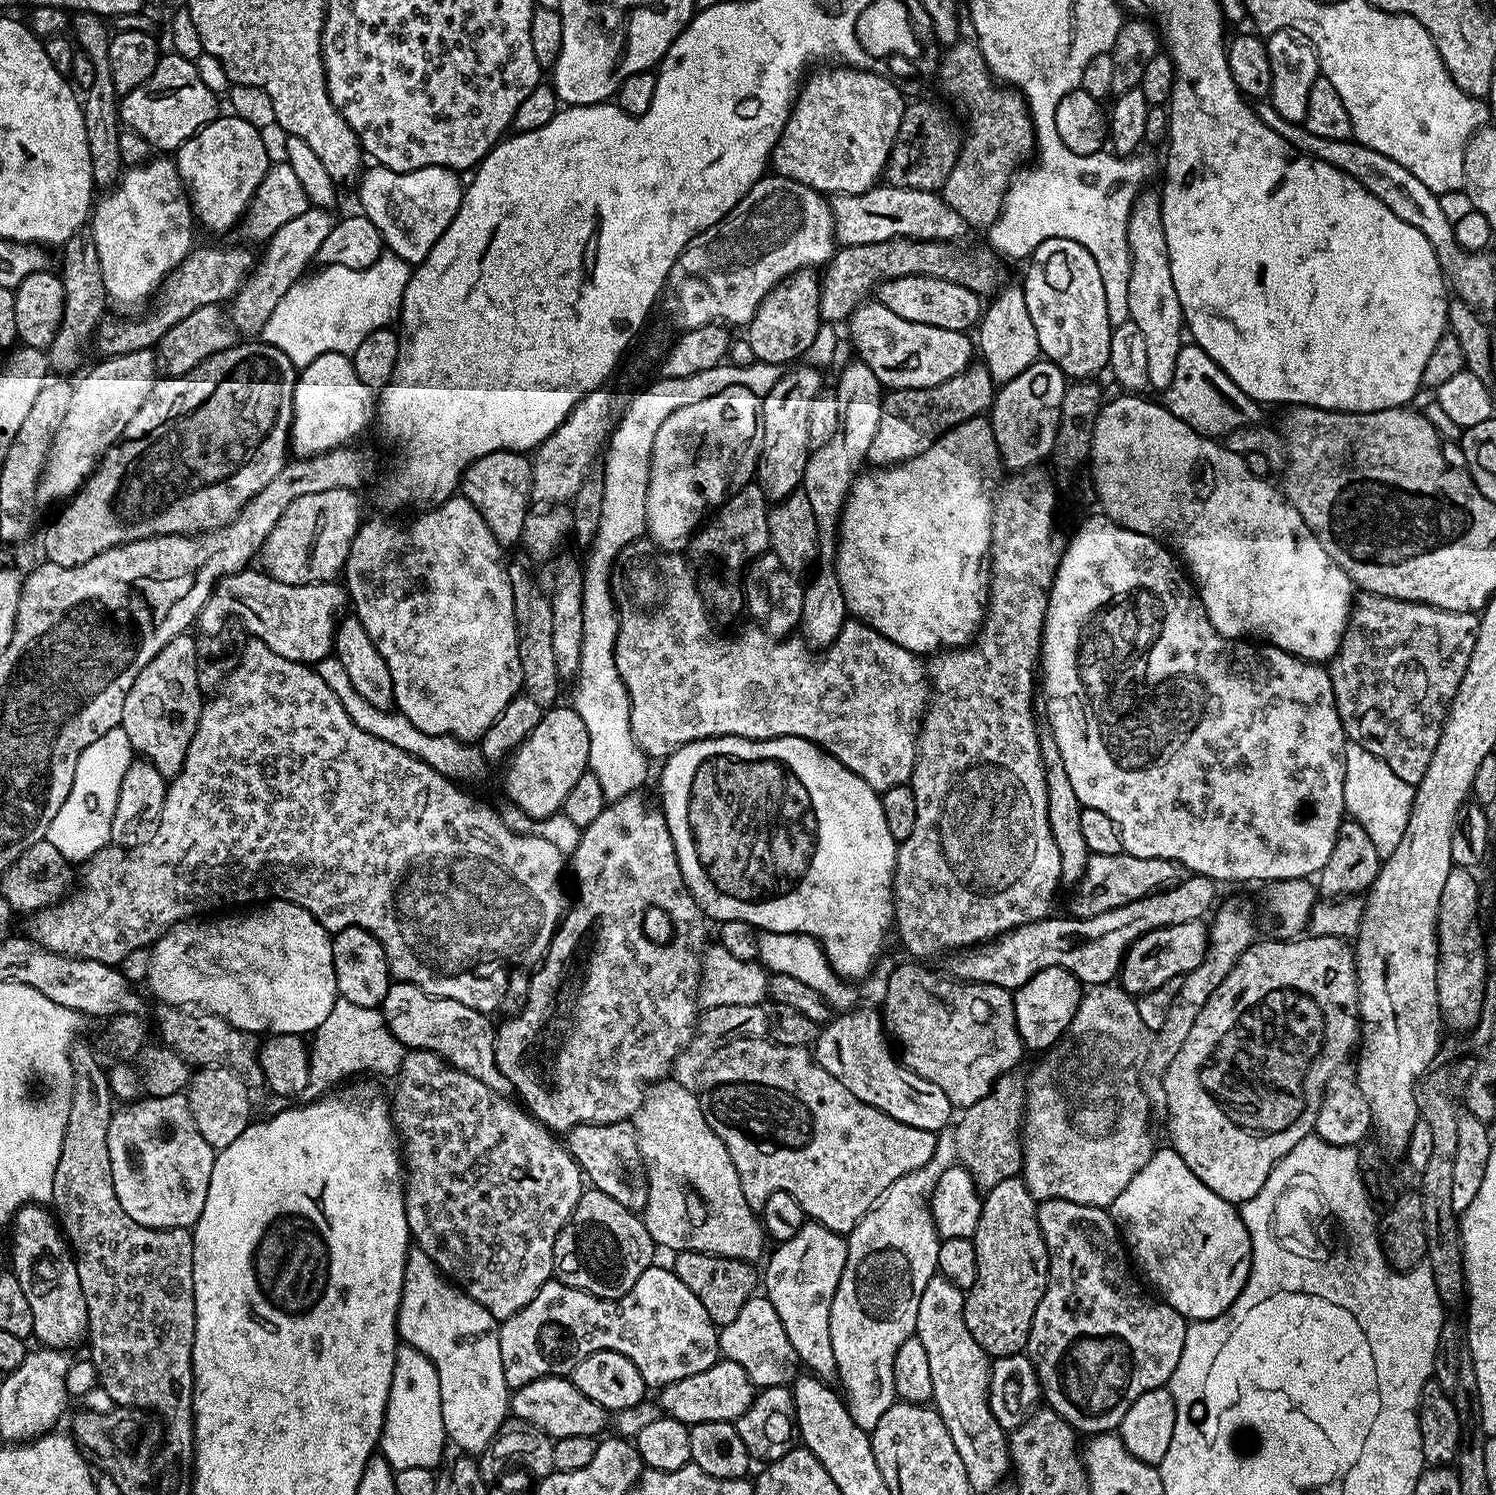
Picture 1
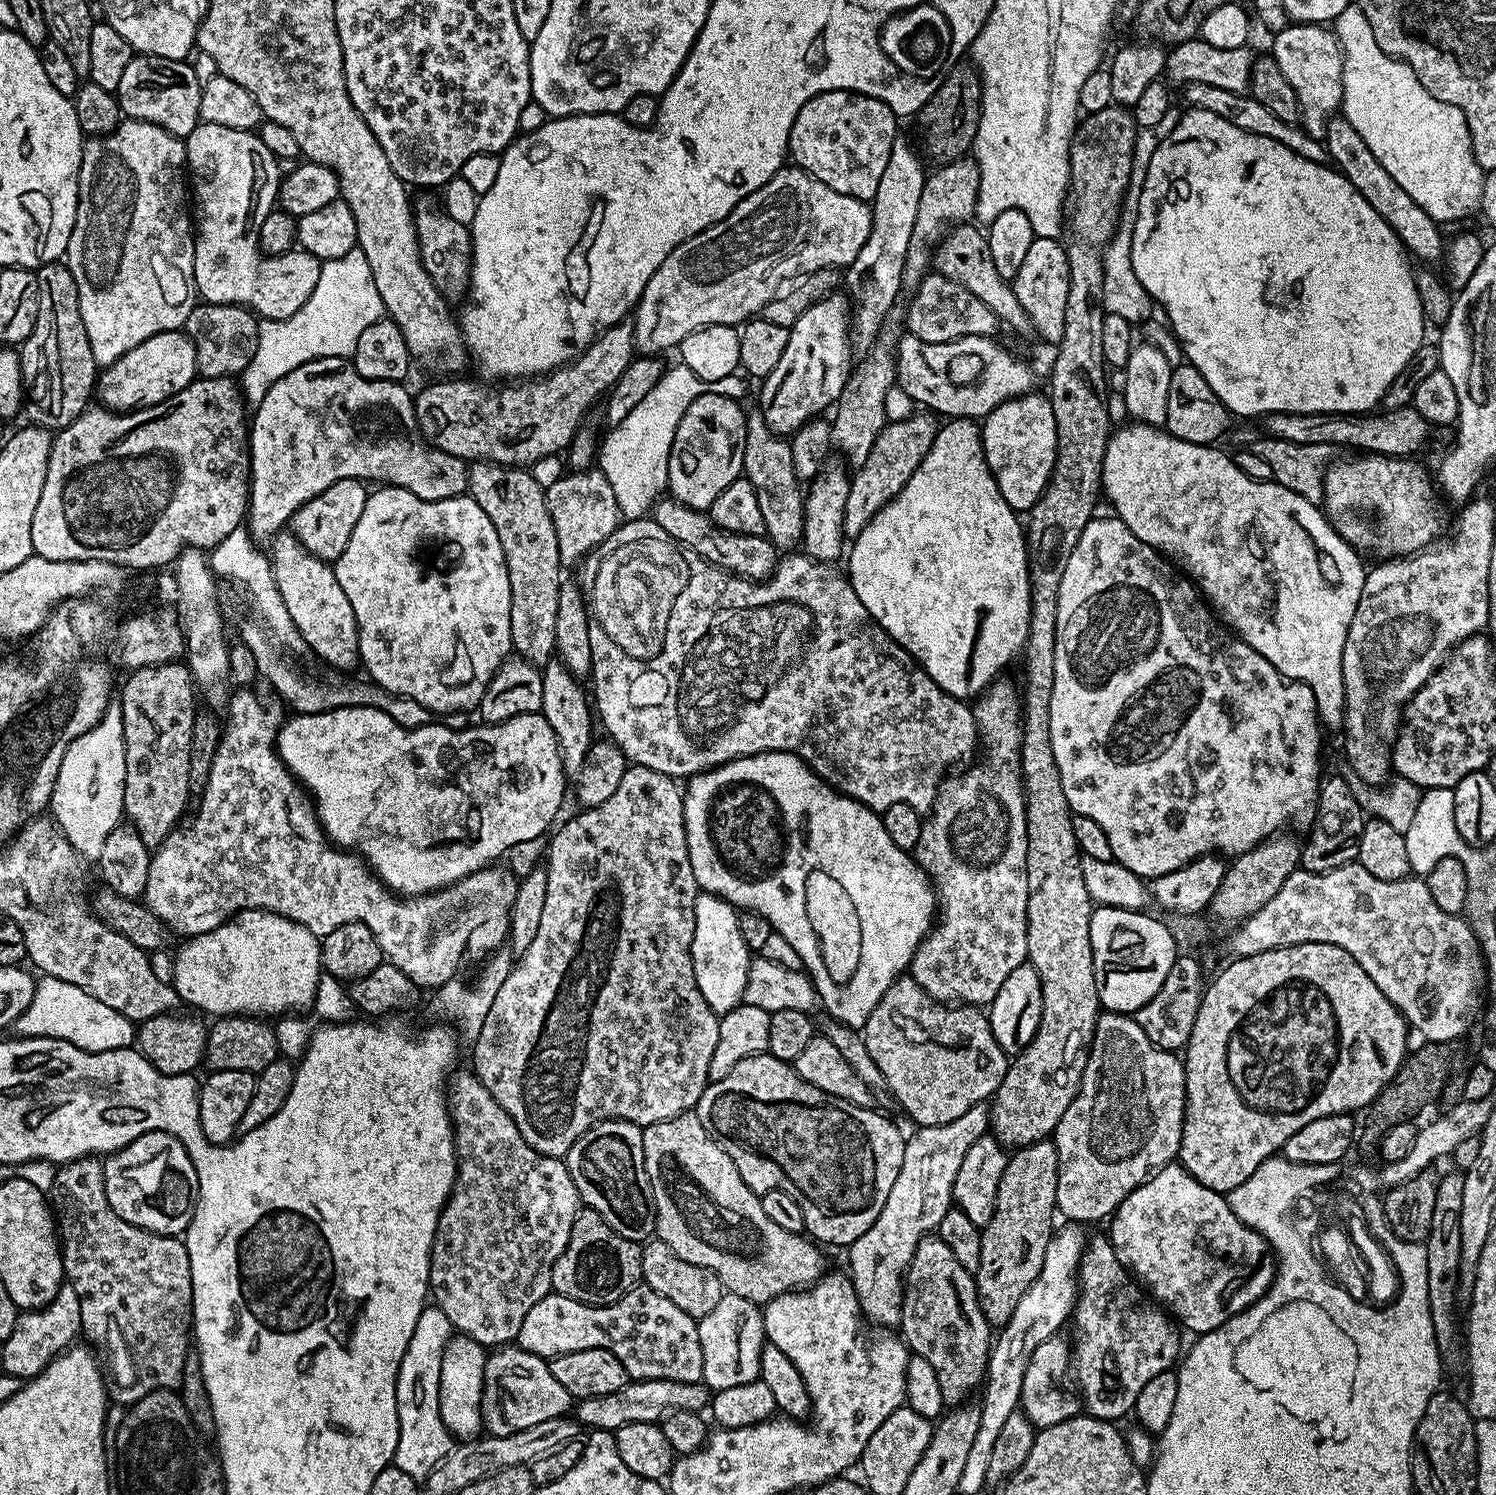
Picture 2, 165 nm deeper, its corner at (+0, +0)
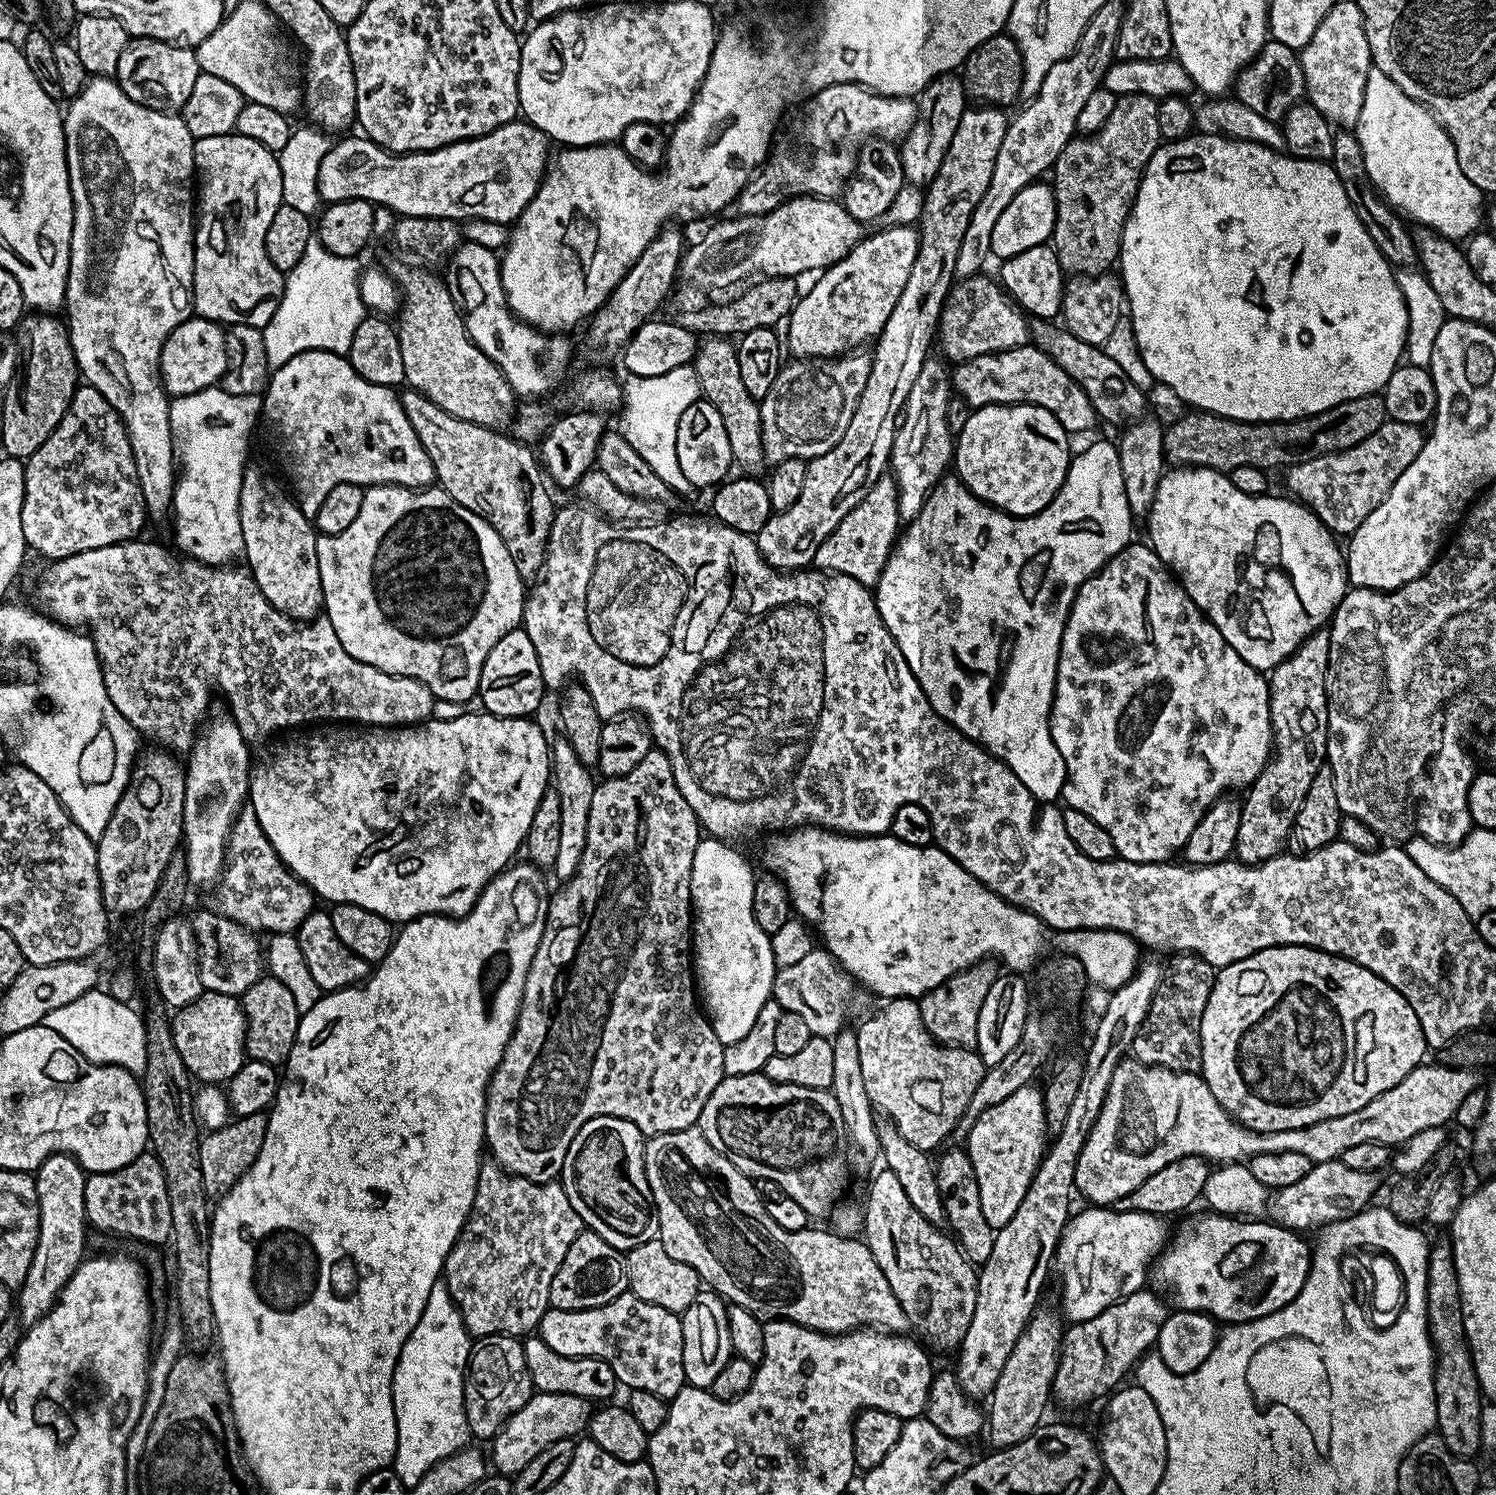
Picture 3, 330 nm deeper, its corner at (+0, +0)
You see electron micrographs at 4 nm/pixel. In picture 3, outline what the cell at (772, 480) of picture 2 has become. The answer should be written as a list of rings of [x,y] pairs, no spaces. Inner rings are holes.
[[[708,338],[699,345],[694,359],[696,380],[703,399],[709,400],[718,414],[722,414],[722,426],[726,426],[726,438],[730,438],[733,461],[744,468],[756,468],[765,463],[760,405],[742,382],[737,345],[730,343],[724,338]]]

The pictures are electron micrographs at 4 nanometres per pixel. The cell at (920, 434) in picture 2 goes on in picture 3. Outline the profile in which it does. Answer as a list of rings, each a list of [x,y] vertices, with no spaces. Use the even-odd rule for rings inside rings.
[[[885,474],[870,486],[870,490],[866,490],[866,498],[862,498],[862,502],[858,502],[842,522],[838,522],[830,538],[818,546],[815,567],[829,574],[849,576],[865,586],[874,586],[880,580],[901,528],[896,477]]]

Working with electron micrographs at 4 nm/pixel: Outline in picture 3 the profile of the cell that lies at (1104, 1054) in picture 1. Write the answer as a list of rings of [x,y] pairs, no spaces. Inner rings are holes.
[[[1135,1058],[1121,1059],[1120,1064],[1114,1070],[1114,1078],[1110,1079],[1108,1093],[1105,1096],[1105,1102],[1101,1106],[1101,1112],[1097,1116],[1097,1120],[1093,1124],[1093,1128],[1089,1132],[1089,1136],[1082,1146],[1082,1154],[1078,1154],[1078,1162],[1076,1163],[1076,1187],[1075,1191],[1080,1192],[1088,1199],[1087,1203],[1092,1206],[1116,1206],[1129,1196],[1134,1190],[1138,1190],[1138,1186],[1142,1186],[1142,1182],[1146,1182],[1146,1178],[1150,1178],[1154,1174],[1158,1174],[1158,1170],[1162,1170],[1171,1164],[1179,1164],[1187,1161],[1187,1156],[1205,1156],[1208,1160],[1216,1160],[1217,1165],[1223,1166],[1233,1162],[1247,1162],[1252,1157],[1258,1154],[1266,1154],[1267,1152],[1293,1152],[1294,1154],[1306,1154],[1306,1158],[1310,1158],[1313,1162],[1321,1164],[1327,1160],[1338,1160],[1344,1157],[1346,1150],[1350,1150],[1350,1146],[1357,1146],[1363,1143],[1380,1143],[1389,1146],[1403,1146],[1408,1143],[1410,1138],[1414,1138],[1414,1134],[1422,1134],[1422,1130],[1430,1130],[1431,1128],[1444,1128],[1448,1122],[1453,1119],[1458,1106],[1465,1101],[1466,1095],[1478,1086],[1476,1080],[1477,1073],[1470,1068],[1450,1068],[1444,1067],[1439,1062],[1421,1063],[1420,1067],[1414,1069],[1410,1074],[1406,1074],[1406,1078],[1402,1078],[1402,1082],[1398,1082],[1398,1086],[1394,1086],[1390,1090],[1386,1090],[1386,1094],[1378,1094],[1378,1098],[1374,1098],[1370,1102],[1366,1102],[1366,1106],[1362,1106],[1362,1110],[1354,1110],[1354,1114],[1342,1114],[1338,1118],[1326,1118],[1322,1122],[1314,1122],[1305,1128],[1295,1128],[1294,1130],[1282,1130],[1281,1132],[1254,1132],[1249,1128],[1245,1128],[1243,1124],[1232,1118],[1229,1112],[1218,1102],[1218,1098],[1214,1098],[1214,1094],[1210,1094],[1210,1086],[1206,1086],[1203,1076],[1195,1072],[1172,1072],[1168,1068],[1159,1068],[1153,1064],[1144,1064],[1141,1060]]]

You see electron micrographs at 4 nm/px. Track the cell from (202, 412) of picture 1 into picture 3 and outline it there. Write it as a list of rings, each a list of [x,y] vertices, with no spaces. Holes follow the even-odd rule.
[[[87,386],[77,387],[62,422],[58,422],[50,438],[46,438],[46,442],[42,442],[42,446],[27,457],[24,465],[22,534],[25,545],[55,562],[79,552],[98,550],[102,546],[122,544],[139,537],[144,520],[144,495],[140,480],[136,477],[136,463],[128,441],[127,426],[120,420],[114,406],[110,406],[110,402],[98,394],[98,390]]]

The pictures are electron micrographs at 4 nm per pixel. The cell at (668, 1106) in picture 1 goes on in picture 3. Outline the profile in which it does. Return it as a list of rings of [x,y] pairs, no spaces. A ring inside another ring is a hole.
[[[693,1126],[686,1130],[674,1130],[651,1137],[644,1145],[644,1165],[646,1166],[646,1182],[650,1182],[650,1190],[654,1194],[654,1202],[658,1210],[658,1222],[660,1223],[658,1238],[662,1242],[662,1246],[666,1246],[666,1254],[670,1254],[670,1258],[678,1258],[678,1262],[686,1262],[686,1266],[693,1268],[700,1275],[701,1281],[729,1305],[753,1312],[755,1316],[760,1317],[761,1321],[789,1320],[815,1332],[843,1334],[857,1330],[883,1330],[889,1334],[904,1334],[909,1331],[910,1325],[898,1298],[894,1294],[894,1290],[890,1290],[890,1282],[886,1282],[886,1274],[882,1274],[882,1266],[878,1266],[874,1254],[863,1239],[837,1236],[831,1230],[823,1232],[822,1229],[815,1228],[815,1226],[793,1232],[782,1230],[782,1226],[778,1226],[778,1222],[774,1222],[774,1218],[770,1218],[770,1214],[766,1214],[764,1200],[752,1177],[745,1172],[740,1172],[738,1166],[734,1166],[734,1162],[730,1162],[730,1158],[718,1154],[718,1150],[714,1150],[714,1146],[710,1146],[710,1142],[706,1142],[700,1127]]]

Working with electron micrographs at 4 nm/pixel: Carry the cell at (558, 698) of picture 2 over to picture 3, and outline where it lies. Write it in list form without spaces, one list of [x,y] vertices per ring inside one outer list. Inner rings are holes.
[[[565,738],[553,739],[550,744],[550,780],[562,802],[562,826],[560,828],[560,845],[558,858],[554,858],[552,868],[557,881],[569,880],[582,862],[582,850],[586,850],[586,826],[590,822],[590,802],[594,798],[597,781],[592,780],[589,765],[583,764],[574,752],[570,742]]]

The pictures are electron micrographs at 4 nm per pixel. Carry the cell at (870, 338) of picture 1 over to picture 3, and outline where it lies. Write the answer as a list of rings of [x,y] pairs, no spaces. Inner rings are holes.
[[[1031,343],[1021,344],[1019,348],[1011,348],[1005,352],[995,352],[989,356],[979,356],[973,360],[957,363],[950,379],[955,395],[963,399],[972,410],[984,408],[987,404],[1042,406],[1046,410],[1050,410],[1050,414],[1054,414],[1054,418],[1058,418],[1064,431],[1069,434],[1084,432],[1087,428],[1098,424],[1096,411],[1086,394],[1086,390],[1082,390],[1082,386],[1078,386],[1078,382],[1074,382],[1074,378],[1070,378],[1066,374],[1066,370],[1062,370],[1062,366],[1058,366],[1058,362],[1051,360],[1041,348],[1035,347]]]

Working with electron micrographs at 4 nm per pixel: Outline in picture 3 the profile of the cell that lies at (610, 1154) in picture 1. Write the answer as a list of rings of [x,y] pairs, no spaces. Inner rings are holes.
[[[590,1118],[590,1122],[586,1122],[582,1130],[578,1130],[578,1134],[574,1134],[574,1142],[570,1142],[570,1150],[566,1150],[566,1162],[558,1177],[559,1183],[563,1184],[566,1190],[566,1198],[570,1198],[570,1206],[574,1206],[580,1216],[581,1225],[587,1231],[606,1238],[610,1246],[625,1254],[634,1246],[642,1246],[642,1242],[650,1242],[660,1235],[654,1194],[650,1190],[650,1182],[646,1182],[645,1143],[644,1133],[626,1118]]]

